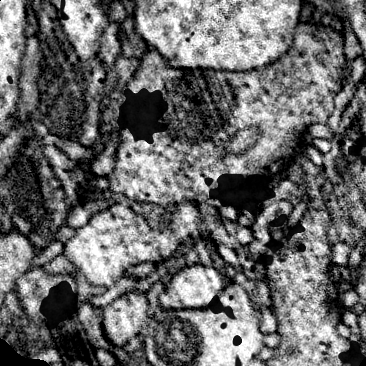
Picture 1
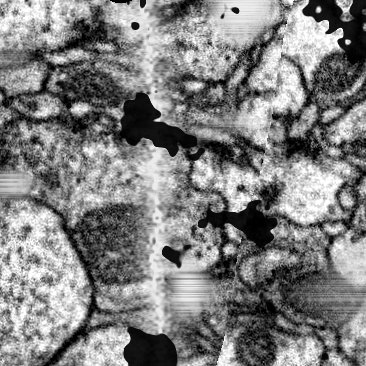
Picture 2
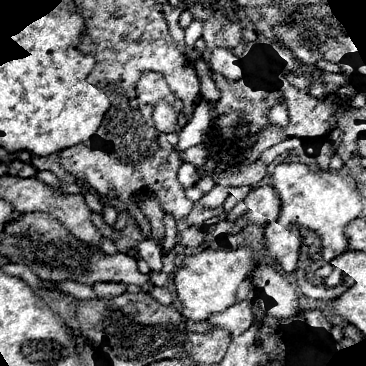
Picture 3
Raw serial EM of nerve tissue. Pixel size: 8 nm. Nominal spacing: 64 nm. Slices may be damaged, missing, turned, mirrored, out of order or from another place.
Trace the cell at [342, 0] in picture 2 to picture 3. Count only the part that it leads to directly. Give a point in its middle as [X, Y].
[359, 234]

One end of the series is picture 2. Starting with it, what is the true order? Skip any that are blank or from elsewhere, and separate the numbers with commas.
2, 1, 3

